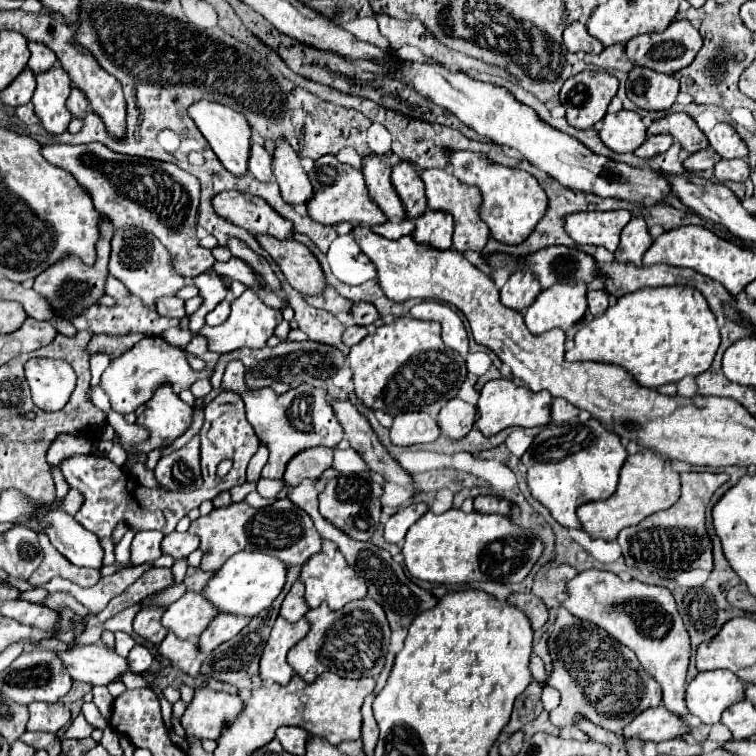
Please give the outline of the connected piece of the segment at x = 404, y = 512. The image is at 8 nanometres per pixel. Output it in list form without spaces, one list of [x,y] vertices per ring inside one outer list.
[[[412,503],[404,509],[398,509],[398,513],[394,513],[388,523],[384,525],[384,539],[388,543],[400,543],[406,535],[406,531],[428,511],[426,503]]]

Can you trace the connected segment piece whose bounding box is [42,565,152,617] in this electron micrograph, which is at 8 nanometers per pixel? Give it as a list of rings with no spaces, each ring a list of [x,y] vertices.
[[[130,565],[130,567],[124,567],[120,571],[116,571],[110,577],[100,577],[100,581],[94,585],[94,587],[88,587],[88,589],[82,589],[78,585],[74,585],[72,581],[68,579],[60,579],[60,577],[54,577],[52,581],[48,581],[46,587],[50,593],[56,593],[56,591],[66,591],[70,593],[76,601],[80,601],[92,617],[92,615],[98,615],[112,597],[116,597],[118,593],[126,591],[126,587],[130,587],[134,583],[134,579],[138,579],[142,573],[146,573],[152,565]]]

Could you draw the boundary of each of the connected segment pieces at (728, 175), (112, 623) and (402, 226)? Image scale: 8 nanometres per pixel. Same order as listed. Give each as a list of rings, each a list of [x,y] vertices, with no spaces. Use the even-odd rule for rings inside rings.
[[[722,159],[714,167],[714,175],[718,181],[738,181],[744,183],[750,175],[750,167],[746,159]]]
[[[132,605],[124,611],[120,611],[118,615],[114,615],[112,619],[108,619],[104,623],[104,629],[110,629],[110,631],[126,631],[126,633],[132,633],[132,621],[134,621],[134,615],[138,613],[138,605]]]
[[[408,219],[402,221],[402,223],[386,221],[384,225],[372,227],[372,231],[380,233],[380,235],[384,235],[384,237],[388,237],[388,239],[398,239],[398,237],[402,237],[402,235],[408,235],[408,233],[412,233],[412,229],[414,229],[414,223],[408,221]]]

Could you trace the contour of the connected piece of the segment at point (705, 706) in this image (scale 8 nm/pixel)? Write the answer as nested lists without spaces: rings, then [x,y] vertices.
[[[716,669],[716,671],[702,671],[698,673],[686,687],[686,707],[692,715],[696,715],[702,723],[718,723],[720,721],[720,715],[726,707],[730,707],[732,703],[738,703],[744,699],[744,689],[746,685],[736,677],[732,675],[730,671],[726,669]]]

